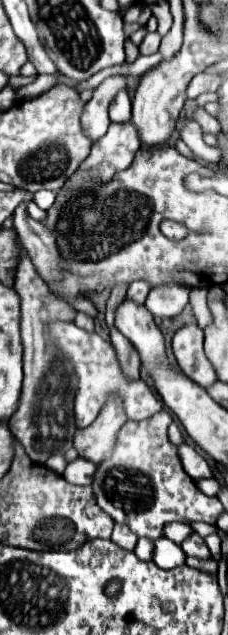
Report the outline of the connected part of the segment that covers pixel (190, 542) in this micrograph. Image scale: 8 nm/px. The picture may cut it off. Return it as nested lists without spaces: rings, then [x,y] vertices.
[[[191,534],[187,540],[183,540],[183,546],[181,550],[187,554],[187,556],[197,556],[197,558],[209,558],[209,548],[205,546],[203,538],[199,534]]]

